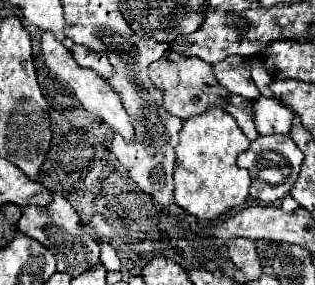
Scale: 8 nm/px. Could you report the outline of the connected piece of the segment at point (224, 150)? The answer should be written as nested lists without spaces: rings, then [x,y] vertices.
[[[211,108],[205,114],[183,122],[181,140],[177,146],[175,166],[175,204],[199,220],[215,220],[247,202],[251,176],[237,166],[237,156],[249,148],[249,140],[241,136],[237,122],[221,108]]]

